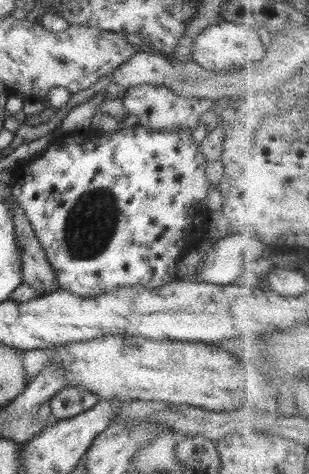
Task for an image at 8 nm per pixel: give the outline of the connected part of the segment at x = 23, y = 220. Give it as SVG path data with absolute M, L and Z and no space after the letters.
M13 196L10 199L2 199L10 209L16 225L16 242L19 244L21 273L23 282L33 286L38 296L49 294L46 289L50 286L56 288L55 272L46 258L46 253L36 238L36 233L31 227L22 207Z

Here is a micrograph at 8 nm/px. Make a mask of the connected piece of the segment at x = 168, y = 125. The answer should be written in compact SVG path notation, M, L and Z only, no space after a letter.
M155 85L128 88L123 99L122 102L127 114L136 114L139 118L139 124L142 126L158 130L190 129L191 132L200 123L200 116L217 104L212 97L183 98L174 94L170 88Z

